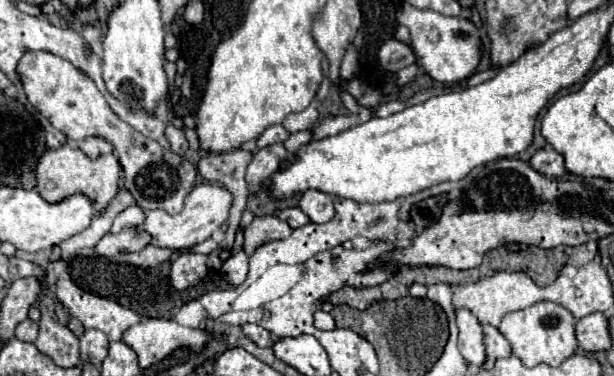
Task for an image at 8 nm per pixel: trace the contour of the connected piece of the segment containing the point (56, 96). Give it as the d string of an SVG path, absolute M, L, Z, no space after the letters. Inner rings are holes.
M28 52L18 64L26 96L68 140L80 142L88 136L100 136L108 140L124 168L124 188L132 192L136 204L148 210L164 210L176 214L182 210L188 192L196 186L196 166L184 156L174 154L170 148L162 148L156 140L150 140L136 132L132 126L122 122L108 106L96 84L82 74L68 60L58 58L50 52Z

